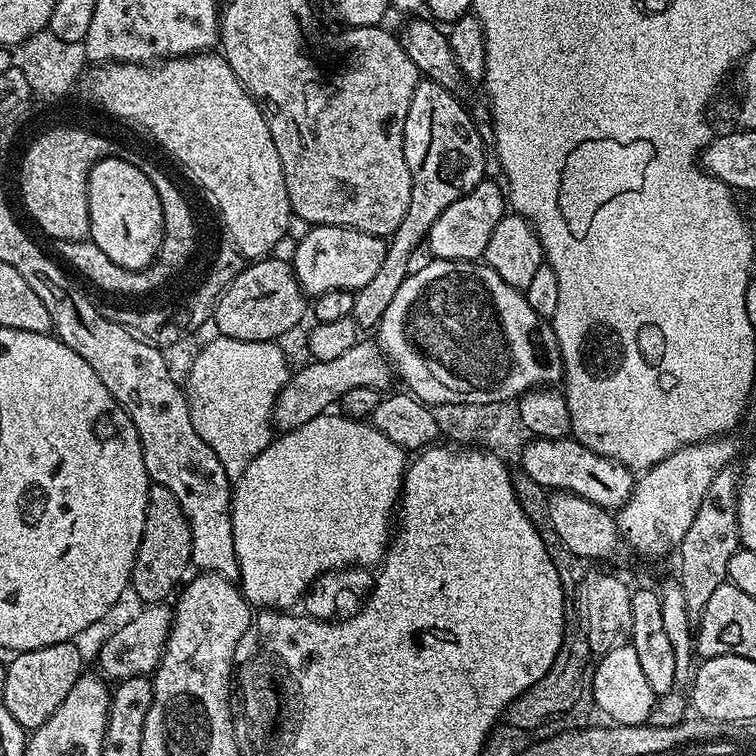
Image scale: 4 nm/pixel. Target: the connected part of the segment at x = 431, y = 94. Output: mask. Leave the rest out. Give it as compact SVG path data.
M424 78L414 90L414 98L410 98L410 110L406 110L404 127L404 153L412 179L410 206L406 210L406 218L402 218L402 226L398 226L398 230L387 241L386 258L382 258L378 274L374 274L366 286L355 289L351 317L357 329L379 329L382 314L386 314L394 294L398 294L398 286L402 286L413 267L412 255L416 247L419 244L421 247L428 239L430 226L438 222L446 206L454 206L458 198L470 194L470 190L474 190L474 186L485 179L484 140L471 114L460 105L456 94L453 89Z

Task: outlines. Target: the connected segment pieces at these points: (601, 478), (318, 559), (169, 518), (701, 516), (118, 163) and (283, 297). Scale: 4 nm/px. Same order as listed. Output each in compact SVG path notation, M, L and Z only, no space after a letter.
M532 438L524 444L518 455L519 467L534 482L547 490L573 492L600 508L619 510L630 498L634 483L633 469L614 462L602 454L594 454L574 438L563 440L542 440Z
M325 414L318 418L310 418L306 426L298 426L289 432L280 432L272 443L246 466L246 474L235 481L232 490L232 525L234 526L234 554L238 558L240 567L239 587L242 589L245 600L253 606L264 610L288 610L292 603L299 601L310 585L324 572L333 572L335 568L349 566L376 566L384 558L390 539L388 519L393 519L398 508L400 489L404 487L404 469L406 467L405 449L399 448L386 434L373 428L371 423L364 420L353 420L343 414Z
M152 484L148 490L142 542L134 558L131 591L133 593L136 591L141 605L165 603L169 599L167 596L171 597L181 587L182 581L189 575L188 568L190 569L191 564L190 522L186 522L186 514L182 514L182 506L178 506L178 498L174 498L174 494L166 490L166 486Z
M732 466L723 468L718 478L710 482L710 490L706 490L706 498L702 498L702 506L698 506L698 514L694 514L694 522L690 522L690 530L686 530L686 538L682 538L678 549L678 579L686 593L686 610L690 610L694 622L699 621L702 610L706 610L706 602L714 590L727 581L730 558L741 547L740 519L736 513L738 472L734 469Z
M113 155L100 159L88 172L88 201L89 237L110 262L138 270L155 261L164 237L162 202L142 170Z
M265 258L249 263L218 298L215 331L239 340L279 341L306 311L306 297L287 259Z

